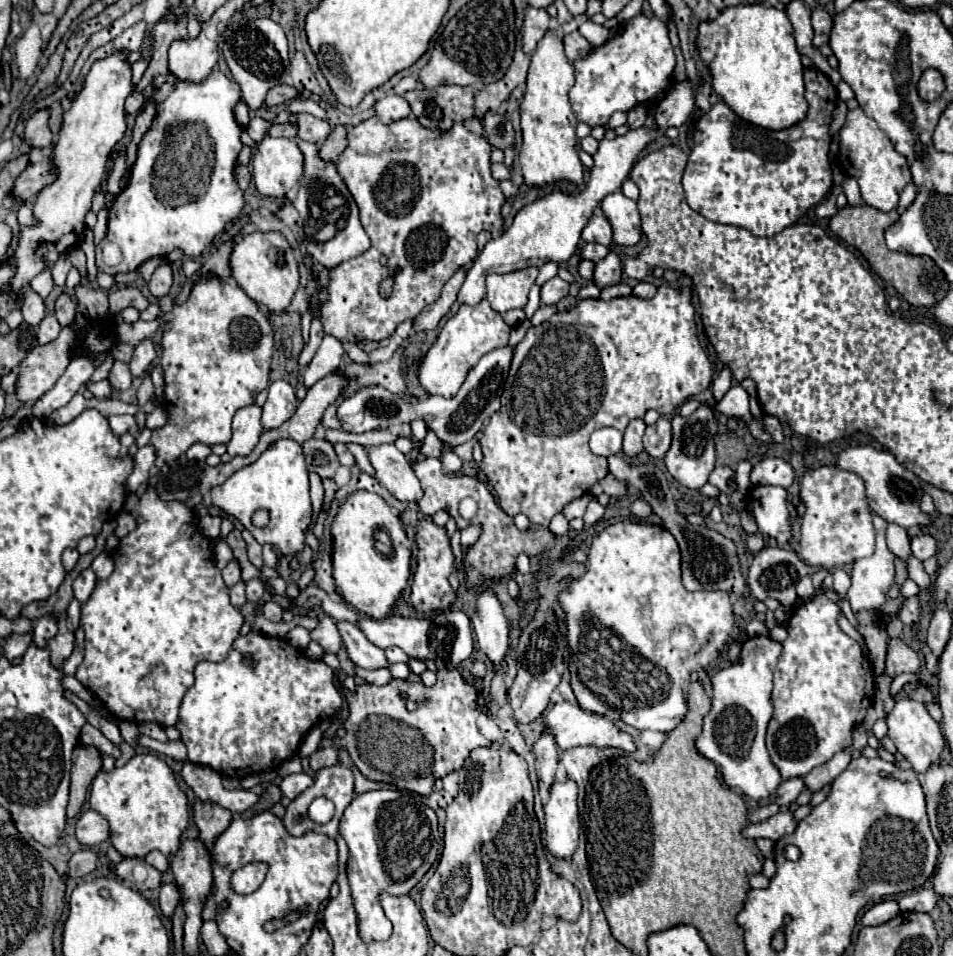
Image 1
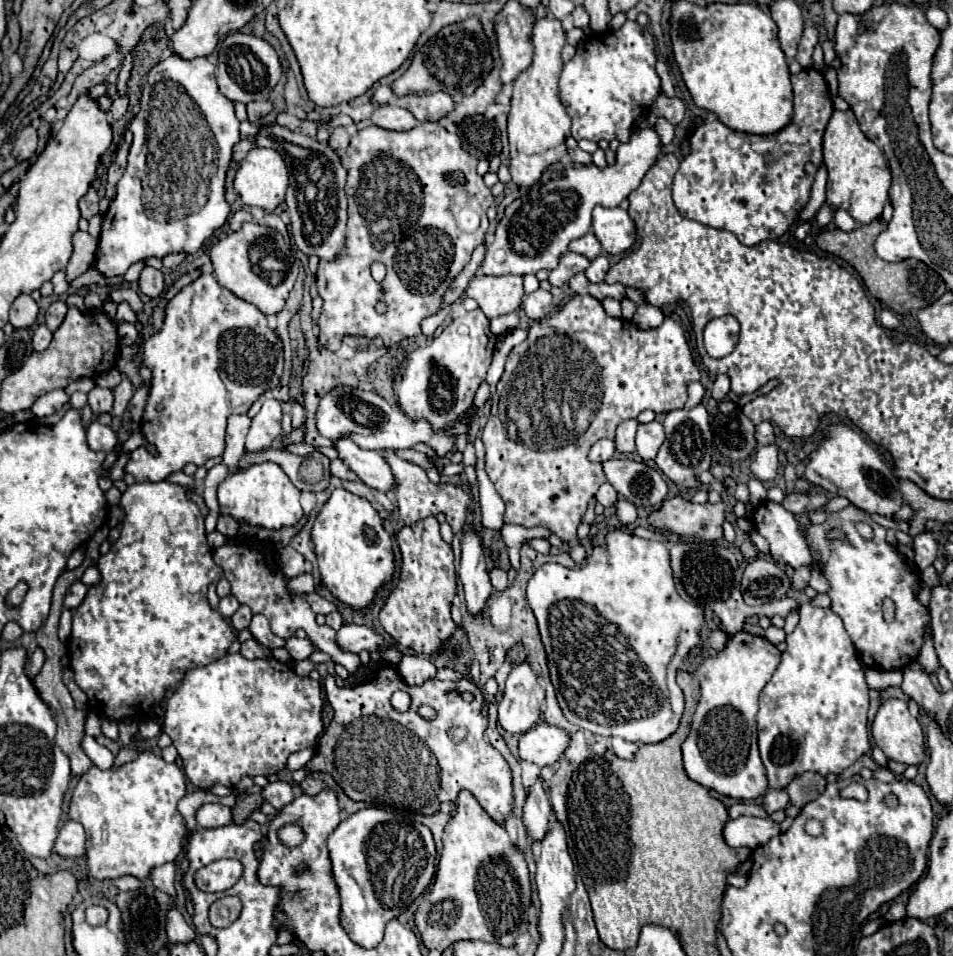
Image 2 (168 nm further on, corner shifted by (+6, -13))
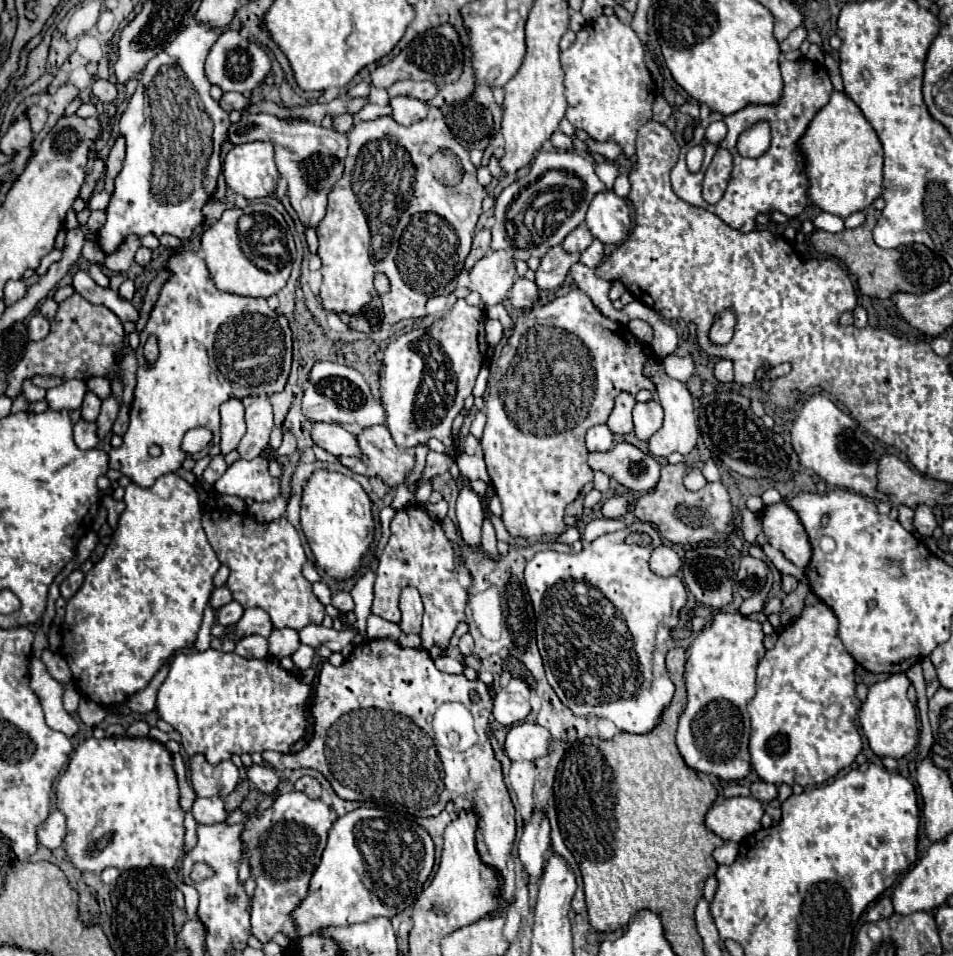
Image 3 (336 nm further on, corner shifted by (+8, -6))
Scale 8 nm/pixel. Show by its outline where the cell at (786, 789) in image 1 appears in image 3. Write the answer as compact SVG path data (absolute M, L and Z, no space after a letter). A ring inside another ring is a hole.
M755 781L755 783L751 783L751 797L755 797L761 803L767 803L777 797L777 785L771 785L765 781Z

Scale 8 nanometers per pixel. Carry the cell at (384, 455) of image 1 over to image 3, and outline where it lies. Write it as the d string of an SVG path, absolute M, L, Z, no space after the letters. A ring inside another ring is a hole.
M313 423L311 439L317 447L325 449L331 455L337 455L337 457L353 455L361 459L361 451L357 447L355 435L351 435L337 423Z

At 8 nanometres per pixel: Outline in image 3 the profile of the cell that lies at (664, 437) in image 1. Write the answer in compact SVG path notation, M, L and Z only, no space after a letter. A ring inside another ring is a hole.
M645 401L635 403L633 409L633 423L635 423L635 435L643 441L647 441L663 423L663 409L657 401Z

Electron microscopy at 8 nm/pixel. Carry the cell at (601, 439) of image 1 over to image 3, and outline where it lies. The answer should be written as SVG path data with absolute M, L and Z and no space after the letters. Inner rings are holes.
M595 425L587 431L585 443L589 451L609 451L613 447L613 433L607 425Z

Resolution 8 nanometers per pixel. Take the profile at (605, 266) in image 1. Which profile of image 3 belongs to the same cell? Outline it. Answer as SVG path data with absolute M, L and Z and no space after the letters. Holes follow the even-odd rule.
M595 239L595 241L581 253L581 259L579 259L579 261L581 261L583 265L595 269L595 267L601 263L601 259L603 259L603 243Z

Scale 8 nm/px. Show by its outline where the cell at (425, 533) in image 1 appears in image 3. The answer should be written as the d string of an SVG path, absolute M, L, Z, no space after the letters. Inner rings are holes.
M409 505L401 511L395 513L395 517L391 519L391 535L389 535L389 543L387 547L381 551L379 555L379 567L377 567L377 579L375 579L375 599L373 599L373 607L371 613L379 615L391 623L397 623L401 619L401 611L399 611L399 593L403 587L415 587L419 589L423 603L425 603L425 613L423 613L423 629L421 629L421 639L423 639L423 649L431 649L433 645L445 649L449 647L449 639L455 633L455 627L465 621L465 607L467 607L467 589L459 585L457 581L457 563L455 563L455 553L451 547L451 541L445 537L445 531L441 529L441 523L431 519L427 515L425 509L421 509L419 505Z

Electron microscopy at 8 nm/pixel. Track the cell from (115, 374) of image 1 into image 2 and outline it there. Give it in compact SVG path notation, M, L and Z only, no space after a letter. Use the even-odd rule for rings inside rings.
M95 386L95 388L89 392L89 406L91 406L93 414L111 412L111 408L113 408L113 390L111 390L111 388Z

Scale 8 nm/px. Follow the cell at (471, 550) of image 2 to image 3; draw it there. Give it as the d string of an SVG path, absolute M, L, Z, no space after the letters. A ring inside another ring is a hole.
M463 479L459 497L457 497L457 523L461 537L467 545L481 543L481 523L483 523L483 507L479 495L471 489L469 481Z

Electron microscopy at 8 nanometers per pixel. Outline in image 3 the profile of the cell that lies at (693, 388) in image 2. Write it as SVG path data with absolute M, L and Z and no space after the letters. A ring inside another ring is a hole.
M667 355L663 359L663 365L665 365L665 371L669 377L675 377L677 381L683 381L687 383L689 377L693 375L695 367L693 367L692 356L677 357L677 355Z

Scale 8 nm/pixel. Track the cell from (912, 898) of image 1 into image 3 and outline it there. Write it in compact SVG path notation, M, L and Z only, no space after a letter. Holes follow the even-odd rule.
M881 897L877 899L865 913L865 919L867 921L879 921L879 919L885 919L885 917L891 917L893 915L893 903L889 897Z

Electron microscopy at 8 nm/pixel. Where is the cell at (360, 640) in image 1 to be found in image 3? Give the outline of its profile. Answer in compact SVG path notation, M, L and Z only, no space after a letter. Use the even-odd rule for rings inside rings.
M211 511L203 513L203 529L217 559L231 571L225 585L235 601L239 601L245 609L263 609L275 629L291 627L299 631L307 623L321 625L325 607L313 595L311 583L301 575L305 553L299 533L285 517L259 523L249 515L233 511Z

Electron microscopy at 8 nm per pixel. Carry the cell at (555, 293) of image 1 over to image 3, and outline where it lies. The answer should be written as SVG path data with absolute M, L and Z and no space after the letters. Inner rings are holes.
M517 277L509 293L509 301L513 303L513 307L531 307L537 299L539 299L537 285L525 277Z

